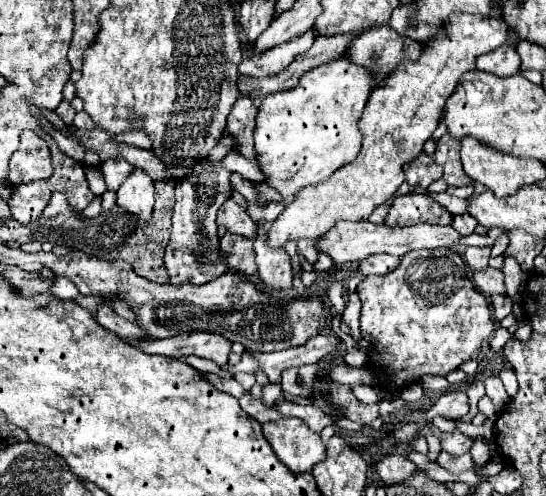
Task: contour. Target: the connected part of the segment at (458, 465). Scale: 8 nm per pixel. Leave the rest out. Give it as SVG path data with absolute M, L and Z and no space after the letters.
M441 451L441 455L437 457L437 463L441 467L445 467L447 471L451 471L451 473L461 473L461 471L473 467L473 461L471 461L471 455L469 453L461 455L461 457L453 457L453 455Z

